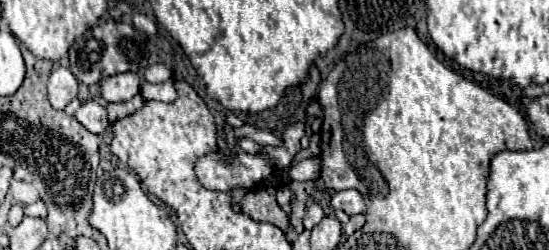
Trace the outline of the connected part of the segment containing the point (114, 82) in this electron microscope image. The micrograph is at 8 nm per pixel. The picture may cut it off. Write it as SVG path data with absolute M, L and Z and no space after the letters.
M135 72L107 76L101 80L99 86L101 86L101 96L107 102L127 102L141 90L141 82Z

